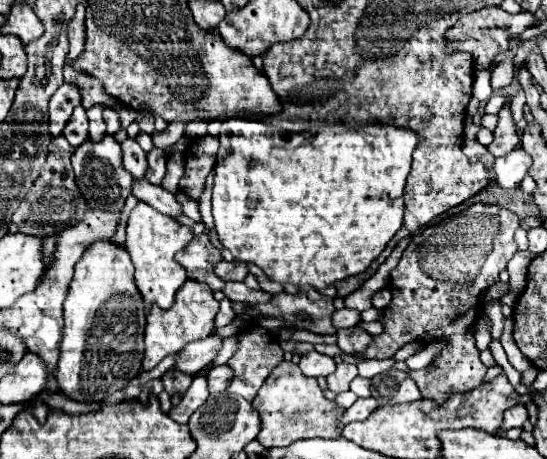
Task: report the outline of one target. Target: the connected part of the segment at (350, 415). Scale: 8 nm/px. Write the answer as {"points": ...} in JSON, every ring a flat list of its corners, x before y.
{"points":[[357,399,347,411,345,411,345,415,343,415,343,421,341,421,338,425,338,433,341,435,343,428,348,423,353,421,365,421,373,411,377,409,377,403,375,403,375,399]]}

